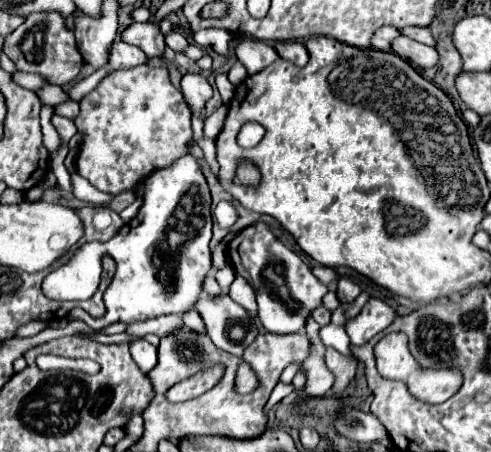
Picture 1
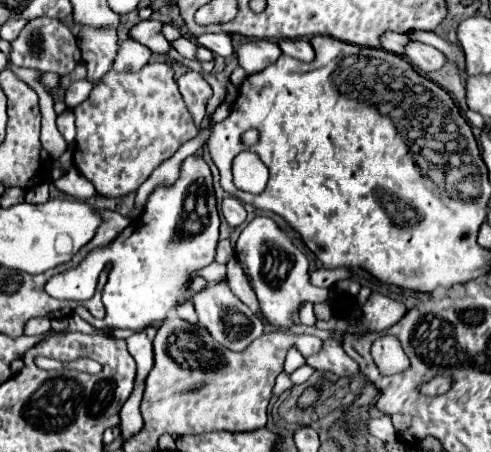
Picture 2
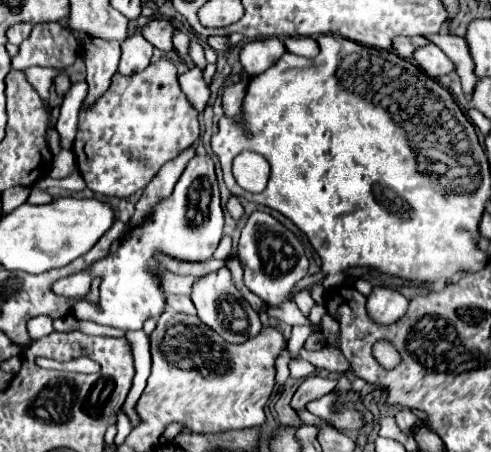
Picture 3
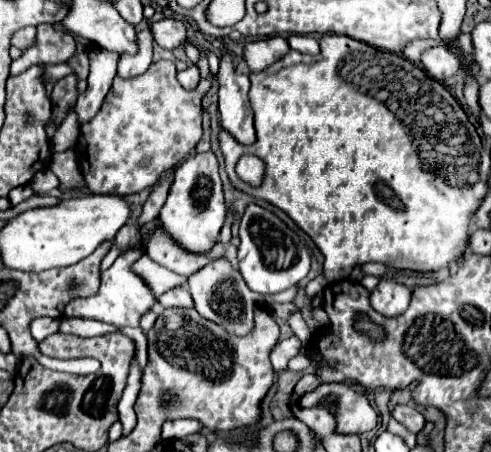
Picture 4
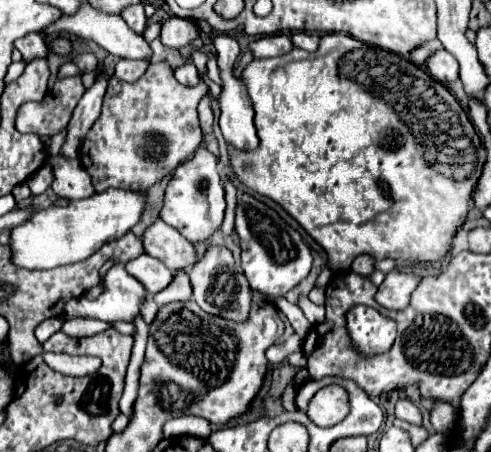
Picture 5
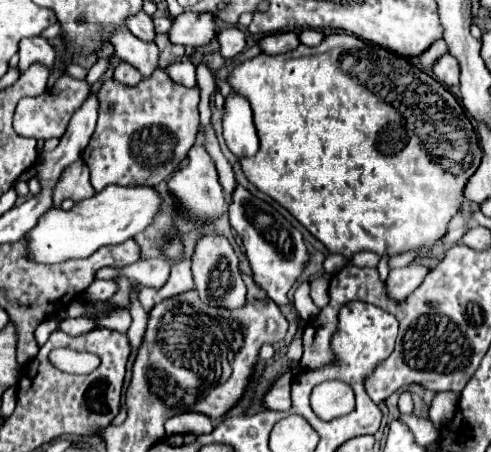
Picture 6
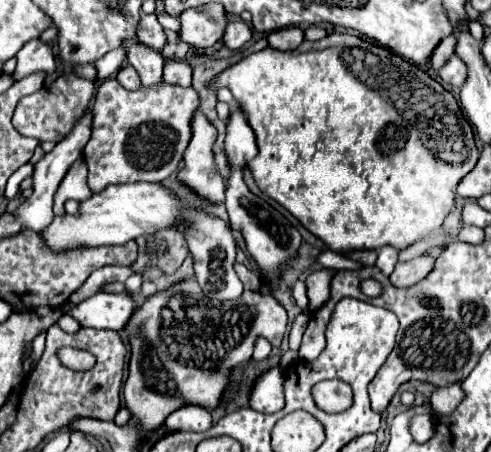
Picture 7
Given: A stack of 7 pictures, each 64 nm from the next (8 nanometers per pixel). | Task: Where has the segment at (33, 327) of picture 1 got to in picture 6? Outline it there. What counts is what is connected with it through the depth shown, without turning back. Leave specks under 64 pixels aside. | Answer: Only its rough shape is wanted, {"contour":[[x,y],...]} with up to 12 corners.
{"contour":[[48,318],[35,331],[36,342],[42,346],[59,328],[59,318]]}

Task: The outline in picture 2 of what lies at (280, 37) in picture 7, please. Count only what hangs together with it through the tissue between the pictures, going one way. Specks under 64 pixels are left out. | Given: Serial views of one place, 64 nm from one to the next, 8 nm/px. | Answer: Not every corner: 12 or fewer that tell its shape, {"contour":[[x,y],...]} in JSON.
{"contour":[[270,40],[240,44],[240,66],[250,74],[276,62],[282,50]]}

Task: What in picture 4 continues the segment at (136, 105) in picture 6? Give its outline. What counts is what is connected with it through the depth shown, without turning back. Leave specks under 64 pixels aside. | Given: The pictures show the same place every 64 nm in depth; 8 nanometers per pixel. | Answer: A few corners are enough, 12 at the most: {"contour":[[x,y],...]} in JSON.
{"contour":[[168,60],[116,76],[76,142],[94,194],[150,188],[202,138]]}

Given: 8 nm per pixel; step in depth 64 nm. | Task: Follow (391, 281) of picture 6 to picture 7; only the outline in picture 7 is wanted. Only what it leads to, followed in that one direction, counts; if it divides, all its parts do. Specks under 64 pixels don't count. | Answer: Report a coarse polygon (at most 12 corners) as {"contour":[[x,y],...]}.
{"contour":[[422,254],[398,262],[390,280],[398,288],[420,282],[434,258]]}

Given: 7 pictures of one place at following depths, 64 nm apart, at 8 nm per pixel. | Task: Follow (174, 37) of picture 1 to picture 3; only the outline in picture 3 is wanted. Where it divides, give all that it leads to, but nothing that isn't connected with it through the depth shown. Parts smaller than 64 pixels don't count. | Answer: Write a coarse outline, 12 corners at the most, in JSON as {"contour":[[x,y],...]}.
{"contour":[[190,42],[190,60],[204,70],[204,48]]}

